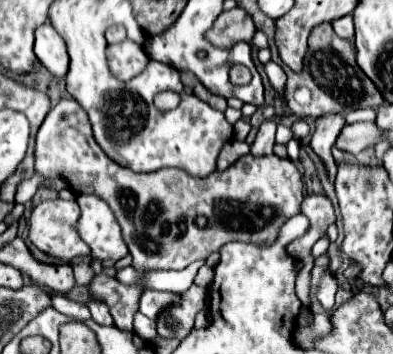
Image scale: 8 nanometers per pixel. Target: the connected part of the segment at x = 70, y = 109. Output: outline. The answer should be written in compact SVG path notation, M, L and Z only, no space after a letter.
M62 99L49 111L36 133L34 159L36 159L34 171L36 175L42 177L40 187L52 189L56 193L62 189L72 189L74 193L86 191L90 195L98 195L108 203L108 207L116 215L116 221L122 227L122 237L128 245L130 255L134 257L132 265L138 271L184 269L194 261L206 259L210 253L218 251L222 245L230 241L272 243L276 239L280 225L292 215L300 213L300 203L304 199L302 175L298 167L290 159L282 159L278 155L266 155L266 157L244 155L226 171L214 171L208 177L194 177L182 169L160 169L154 173L134 173L130 169L124 169L104 155L104 151L92 137L86 111L74 99Z

